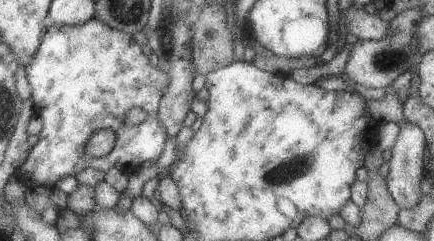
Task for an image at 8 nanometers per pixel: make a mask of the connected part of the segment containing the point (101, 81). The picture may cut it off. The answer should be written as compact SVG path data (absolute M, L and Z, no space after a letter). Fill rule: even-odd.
M97 17L78 25L49 25L31 64L23 72L32 88L36 115L42 118L42 130L38 134L39 141L31 147L27 160L16 174L21 174L29 182L33 180L33 186L55 187L57 180L77 176L85 168L105 173L111 168L118 168L121 172L130 174L142 168L143 162L157 161L162 155L168 136L156 112L168 76L149 63L149 57L143 53L143 46L129 33L111 28ZM135 106L146 110L148 119L139 125L125 124L125 114ZM101 129L112 130L116 134L116 143L111 152L95 158L86 151L86 146L91 135Z

